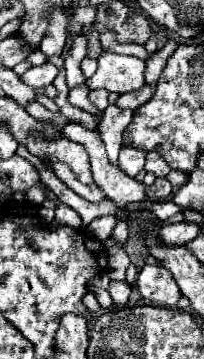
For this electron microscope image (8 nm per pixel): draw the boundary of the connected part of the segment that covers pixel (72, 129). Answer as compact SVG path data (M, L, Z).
M67 122L61 130L61 134L67 140L73 142L81 142L85 144L89 156L91 156L91 170L93 170L93 178L95 184L117 204L125 206L129 202L139 202L145 200L145 184L137 182L135 178L125 176L125 172L121 172L119 168L111 166L107 160L107 154L101 134L99 130L85 130L79 124Z

